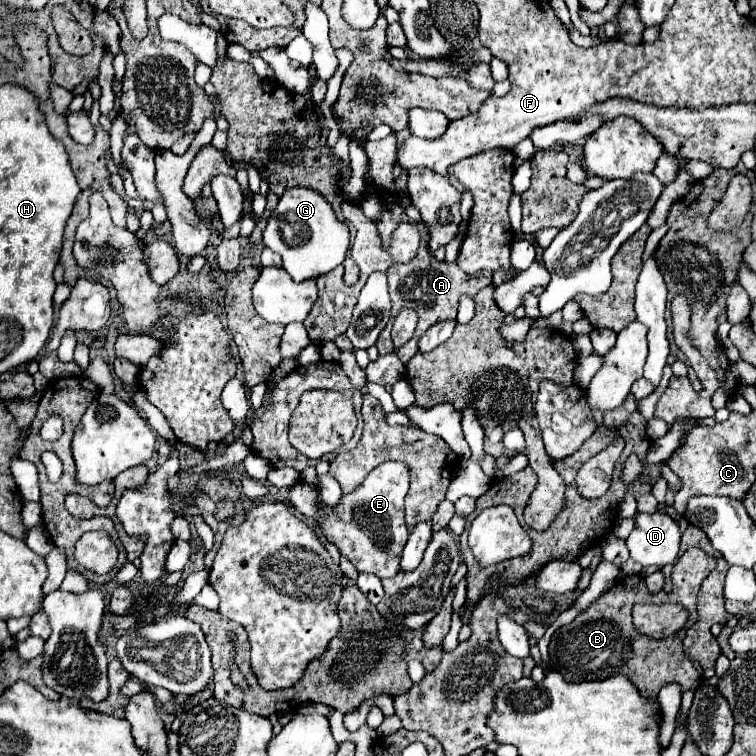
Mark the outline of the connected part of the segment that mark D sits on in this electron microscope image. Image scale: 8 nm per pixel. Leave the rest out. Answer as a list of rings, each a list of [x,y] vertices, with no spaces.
[[[637,514],[635,530],[627,538],[631,558],[641,566],[659,566],[675,562],[679,554],[681,530],[665,514]]]

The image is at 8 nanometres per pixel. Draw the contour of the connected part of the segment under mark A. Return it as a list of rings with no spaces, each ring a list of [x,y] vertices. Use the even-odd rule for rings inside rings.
[[[419,222],[415,226],[421,232],[421,248],[419,248],[417,256],[409,264],[395,264],[395,266],[391,266],[387,270],[387,280],[389,280],[389,294],[391,294],[391,316],[395,316],[403,306],[405,308],[413,308],[417,312],[417,316],[419,316],[417,328],[415,328],[413,338],[407,344],[403,344],[401,348],[395,348],[391,338],[389,338],[393,320],[389,320],[385,330],[381,332],[381,336],[377,340],[377,348],[379,348],[381,356],[389,354],[391,350],[395,350],[395,354],[399,354],[399,360],[403,364],[407,364],[417,354],[417,342],[419,342],[419,338],[425,334],[425,330],[431,324],[441,322],[441,320],[455,320],[457,318],[457,306],[459,306],[457,302],[461,300],[461,296],[471,296],[473,298],[481,288],[491,284],[491,274],[489,272],[479,272],[477,276],[469,278],[469,274],[459,270],[459,266],[449,264],[449,262],[439,262],[427,248],[429,232],[427,232],[425,224]]]

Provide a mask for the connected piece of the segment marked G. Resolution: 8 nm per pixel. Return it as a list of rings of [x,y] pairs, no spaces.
[[[297,186],[287,188],[285,194],[279,198],[275,216],[269,220],[263,242],[267,248],[277,252],[283,258],[283,268],[295,282],[319,278],[339,264],[343,264],[347,248],[349,248],[349,228],[341,222],[327,198],[313,188]]]

